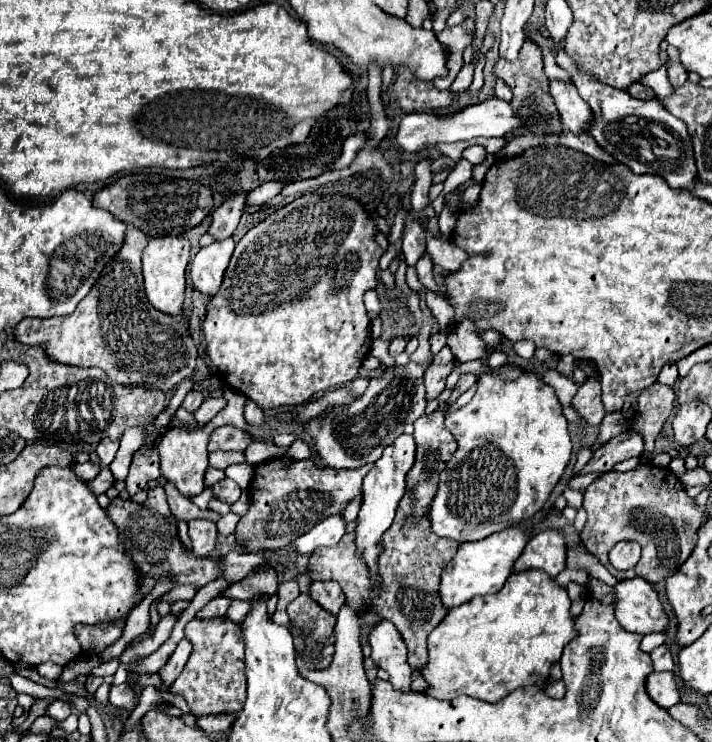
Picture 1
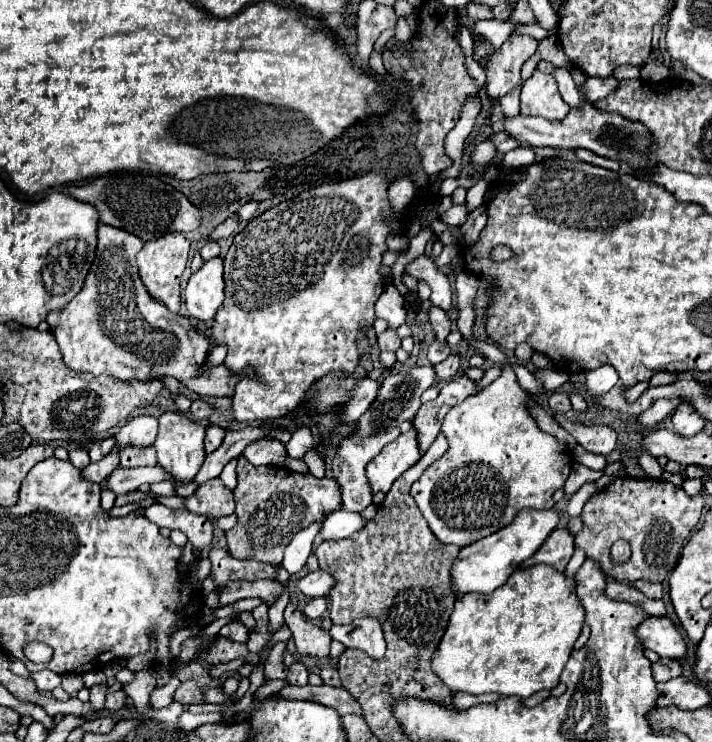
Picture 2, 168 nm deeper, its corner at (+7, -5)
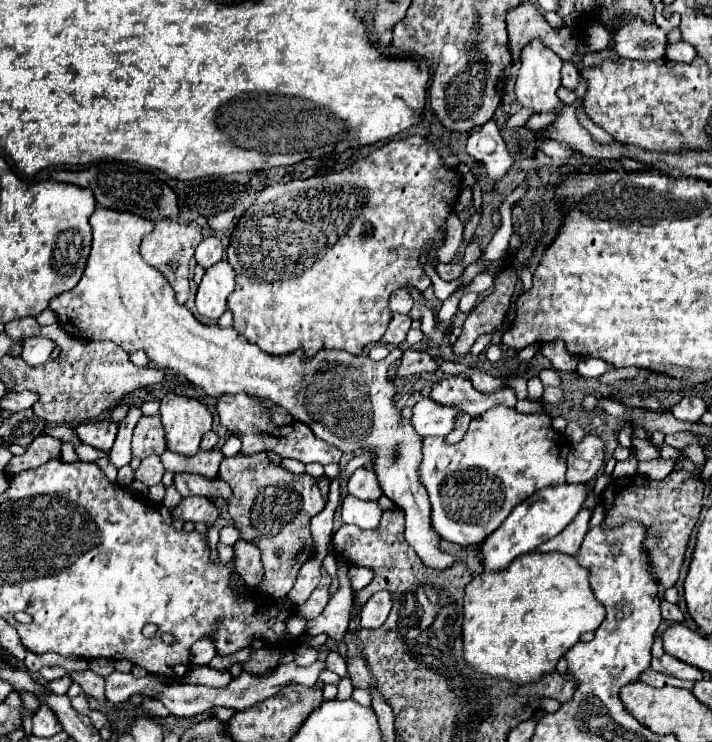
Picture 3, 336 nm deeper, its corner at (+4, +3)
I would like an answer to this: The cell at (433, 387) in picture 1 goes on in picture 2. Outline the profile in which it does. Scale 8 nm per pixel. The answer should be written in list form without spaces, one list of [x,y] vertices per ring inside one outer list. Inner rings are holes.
[[[450,355],[446,361],[434,365],[434,371],[436,371],[436,383],[444,383],[444,381],[450,381],[460,369],[460,357],[458,355]]]

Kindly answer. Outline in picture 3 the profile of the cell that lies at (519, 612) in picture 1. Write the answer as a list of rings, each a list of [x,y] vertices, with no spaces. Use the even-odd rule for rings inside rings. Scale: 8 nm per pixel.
[[[533,551],[533,553],[527,553],[527,555],[521,555],[517,559],[513,559],[509,563],[507,569],[501,569],[501,571],[485,571],[485,573],[479,573],[473,577],[473,581],[465,587],[465,619],[463,619],[463,655],[467,659],[467,665],[479,673],[485,673],[485,675],[491,675],[491,677],[505,677],[509,681],[515,681],[515,683],[529,683],[529,681],[535,681],[539,679],[543,673],[547,671],[553,671],[559,657],[563,657],[577,641],[583,633],[587,631],[595,631],[603,619],[605,619],[605,607],[595,599],[593,591],[591,591],[591,585],[589,585],[589,569],[581,567],[577,563],[575,557],[571,555],[565,555],[565,553],[539,553],[539,551]]]

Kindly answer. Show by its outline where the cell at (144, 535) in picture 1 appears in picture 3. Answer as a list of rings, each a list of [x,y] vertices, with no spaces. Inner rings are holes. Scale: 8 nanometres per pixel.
[[[249,541],[235,543],[235,567],[247,587],[257,587],[263,579],[263,565],[261,565],[261,551],[257,545]]]

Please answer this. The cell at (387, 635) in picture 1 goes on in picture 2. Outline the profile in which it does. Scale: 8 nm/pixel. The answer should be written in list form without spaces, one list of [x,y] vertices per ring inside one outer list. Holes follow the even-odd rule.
[[[372,617],[356,619],[348,625],[332,625],[330,635],[334,641],[340,641],[344,647],[360,649],[368,657],[374,657],[374,659],[382,659],[386,653],[386,641],[382,635],[382,627]]]

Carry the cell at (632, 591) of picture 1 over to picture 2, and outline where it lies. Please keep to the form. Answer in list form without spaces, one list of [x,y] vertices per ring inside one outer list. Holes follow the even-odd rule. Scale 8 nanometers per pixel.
[[[666,617],[644,619],[644,623],[636,627],[636,637],[644,647],[656,651],[660,657],[680,659],[686,655],[686,645],[682,641],[682,635]]]

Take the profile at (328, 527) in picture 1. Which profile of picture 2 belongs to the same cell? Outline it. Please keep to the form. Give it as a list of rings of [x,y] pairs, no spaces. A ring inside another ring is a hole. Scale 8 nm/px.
[[[338,509],[324,519],[318,535],[324,541],[344,539],[344,537],[352,535],[354,531],[360,531],[360,527],[364,527],[364,519],[360,517],[360,513],[348,513],[344,509]]]

